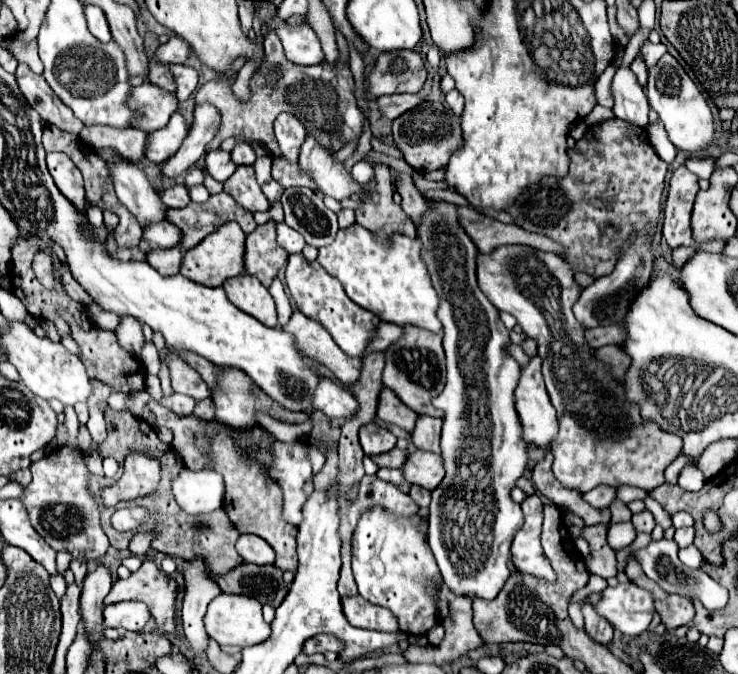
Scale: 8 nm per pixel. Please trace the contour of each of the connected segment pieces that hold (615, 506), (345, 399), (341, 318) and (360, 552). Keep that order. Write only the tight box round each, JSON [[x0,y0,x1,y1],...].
[[609,499,631,523],[311,377,357,417],[285,253,379,357],[353,507,439,635]]

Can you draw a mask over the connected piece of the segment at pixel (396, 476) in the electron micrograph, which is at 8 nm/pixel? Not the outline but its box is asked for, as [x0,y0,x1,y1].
[377,469,411,493]

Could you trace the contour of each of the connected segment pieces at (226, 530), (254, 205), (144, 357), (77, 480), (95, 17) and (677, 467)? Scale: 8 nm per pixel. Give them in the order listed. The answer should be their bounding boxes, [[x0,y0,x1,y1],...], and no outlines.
[[153,467,243,573],[223,167,269,211],[141,341,161,375],[21,447,109,561],[85,5,111,43],[665,457,693,483]]

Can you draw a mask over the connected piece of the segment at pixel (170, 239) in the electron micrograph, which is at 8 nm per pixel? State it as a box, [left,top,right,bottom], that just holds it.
[139,221,181,251]

